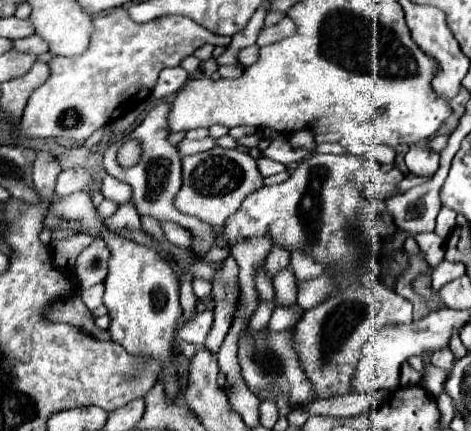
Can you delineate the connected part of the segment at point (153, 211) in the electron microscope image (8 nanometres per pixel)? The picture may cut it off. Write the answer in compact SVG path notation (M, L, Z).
M162 102L158 104L156 108L152 108L146 118L142 120L140 126L136 126L132 132L128 132L124 136L124 140L130 140L130 138L138 138L142 140L142 148L144 148L144 154L142 154L142 160L134 166L134 168L122 168L118 162L116 162L116 152L118 148L122 146L122 136L116 138L106 154L104 154L104 168L106 172L110 172L110 176L126 182L132 186L132 192L134 192L134 204L136 204L136 210L140 216L152 216L156 218L158 222L174 222L174 224L180 224L182 228L186 228L188 232L192 232L194 238L198 238L198 242L192 244L192 250L196 254L206 254L212 246L212 226L204 224L202 220L194 218L194 216L188 216L188 214L182 214L176 210L174 206L174 196L178 194L180 186L182 186L182 170L180 170L180 154L178 154L178 148L172 146L168 142L168 112L170 112L170 104Z

